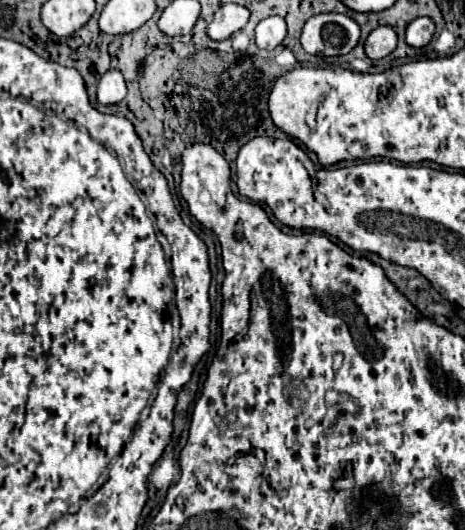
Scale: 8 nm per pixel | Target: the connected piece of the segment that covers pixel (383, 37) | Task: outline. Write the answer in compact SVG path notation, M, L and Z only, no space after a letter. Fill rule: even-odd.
M386 25L376 27L368 35L368 39L364 43L364 51L366 51L366 55L370 59L386 57L386 55L390 55L394 51L394 47L396 47L396 33L394 33L392 27L386 27Z

